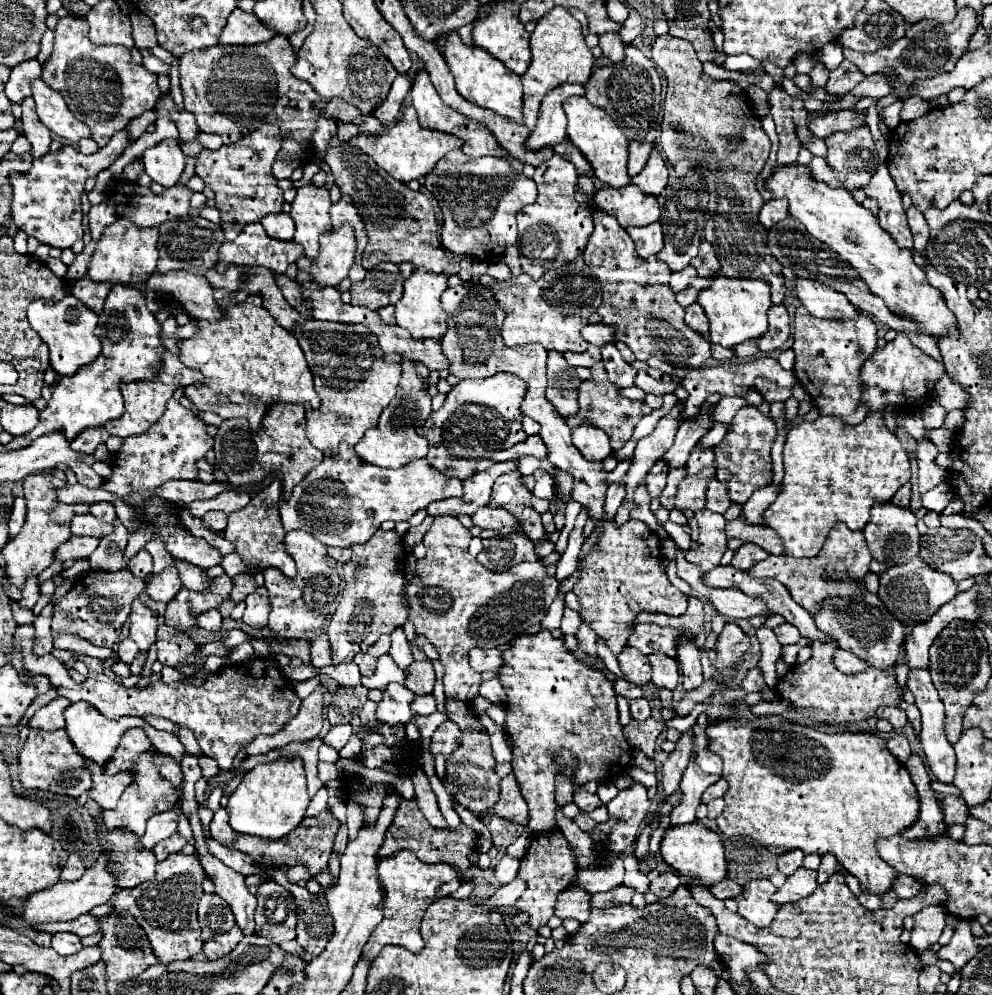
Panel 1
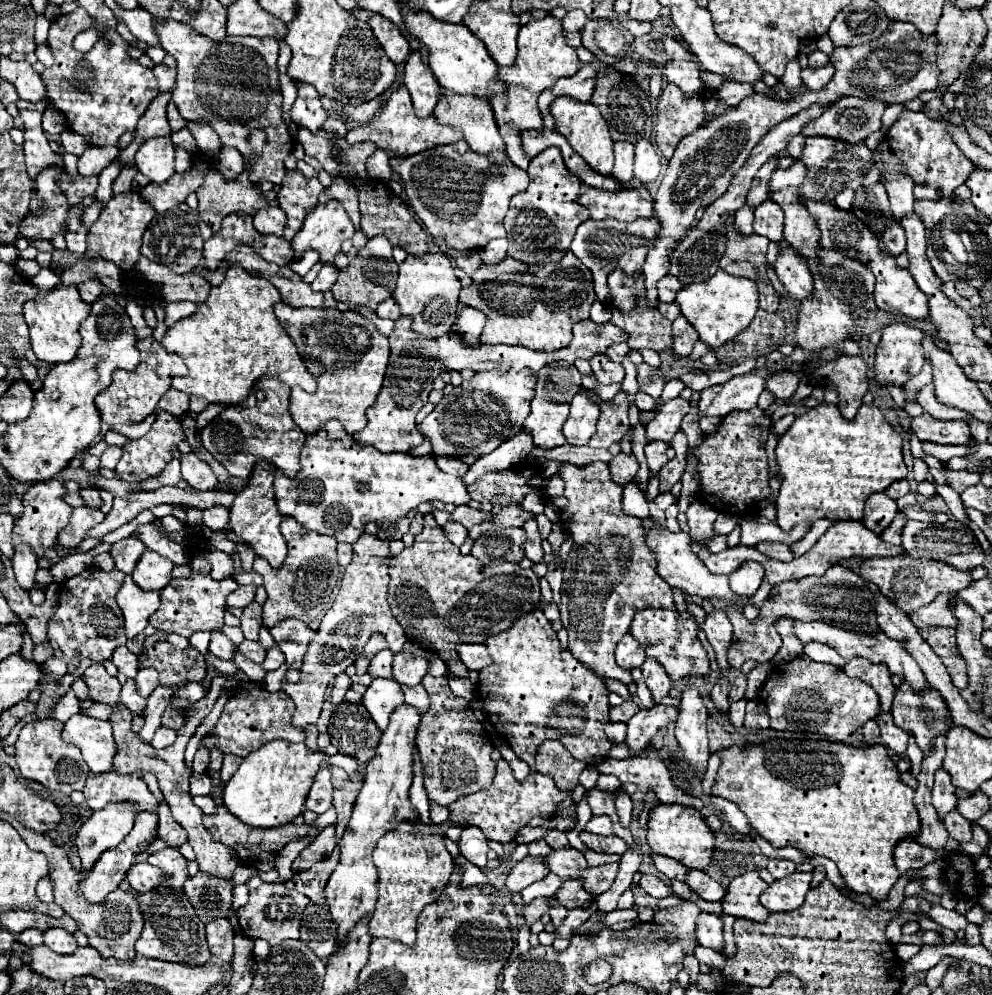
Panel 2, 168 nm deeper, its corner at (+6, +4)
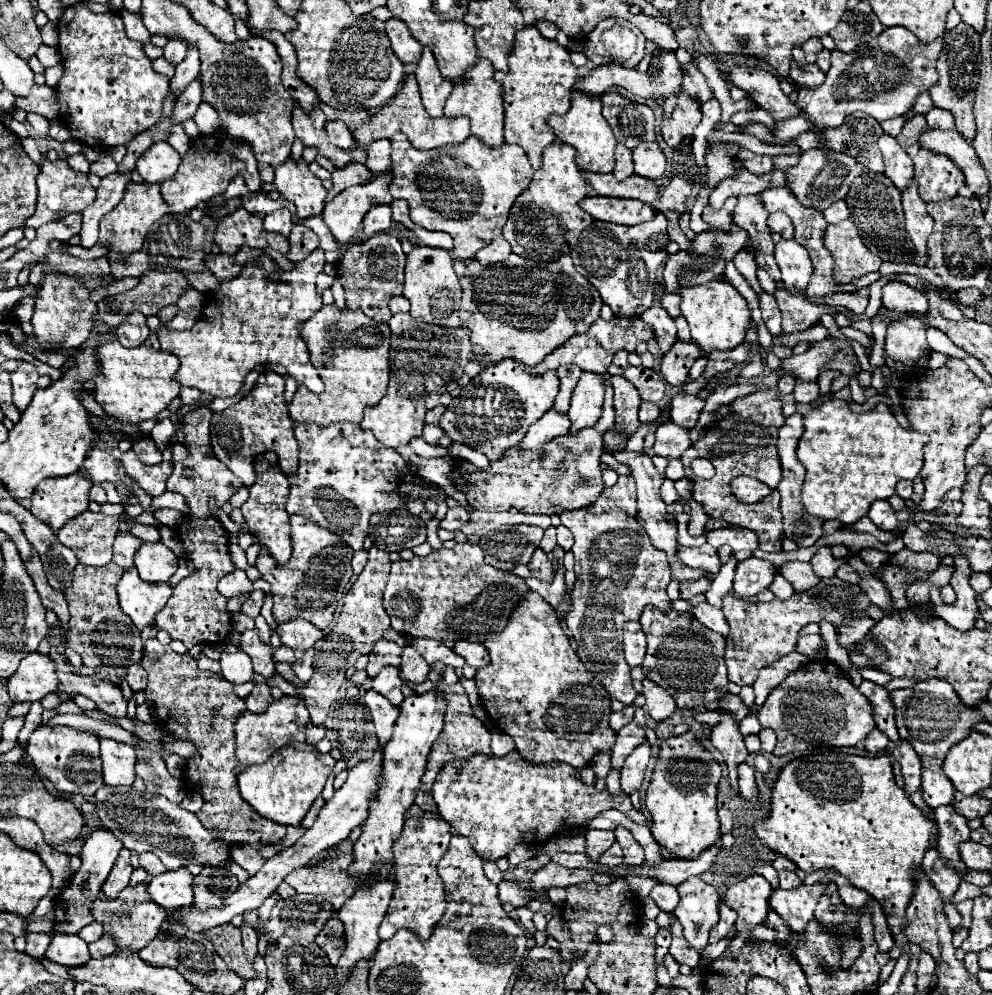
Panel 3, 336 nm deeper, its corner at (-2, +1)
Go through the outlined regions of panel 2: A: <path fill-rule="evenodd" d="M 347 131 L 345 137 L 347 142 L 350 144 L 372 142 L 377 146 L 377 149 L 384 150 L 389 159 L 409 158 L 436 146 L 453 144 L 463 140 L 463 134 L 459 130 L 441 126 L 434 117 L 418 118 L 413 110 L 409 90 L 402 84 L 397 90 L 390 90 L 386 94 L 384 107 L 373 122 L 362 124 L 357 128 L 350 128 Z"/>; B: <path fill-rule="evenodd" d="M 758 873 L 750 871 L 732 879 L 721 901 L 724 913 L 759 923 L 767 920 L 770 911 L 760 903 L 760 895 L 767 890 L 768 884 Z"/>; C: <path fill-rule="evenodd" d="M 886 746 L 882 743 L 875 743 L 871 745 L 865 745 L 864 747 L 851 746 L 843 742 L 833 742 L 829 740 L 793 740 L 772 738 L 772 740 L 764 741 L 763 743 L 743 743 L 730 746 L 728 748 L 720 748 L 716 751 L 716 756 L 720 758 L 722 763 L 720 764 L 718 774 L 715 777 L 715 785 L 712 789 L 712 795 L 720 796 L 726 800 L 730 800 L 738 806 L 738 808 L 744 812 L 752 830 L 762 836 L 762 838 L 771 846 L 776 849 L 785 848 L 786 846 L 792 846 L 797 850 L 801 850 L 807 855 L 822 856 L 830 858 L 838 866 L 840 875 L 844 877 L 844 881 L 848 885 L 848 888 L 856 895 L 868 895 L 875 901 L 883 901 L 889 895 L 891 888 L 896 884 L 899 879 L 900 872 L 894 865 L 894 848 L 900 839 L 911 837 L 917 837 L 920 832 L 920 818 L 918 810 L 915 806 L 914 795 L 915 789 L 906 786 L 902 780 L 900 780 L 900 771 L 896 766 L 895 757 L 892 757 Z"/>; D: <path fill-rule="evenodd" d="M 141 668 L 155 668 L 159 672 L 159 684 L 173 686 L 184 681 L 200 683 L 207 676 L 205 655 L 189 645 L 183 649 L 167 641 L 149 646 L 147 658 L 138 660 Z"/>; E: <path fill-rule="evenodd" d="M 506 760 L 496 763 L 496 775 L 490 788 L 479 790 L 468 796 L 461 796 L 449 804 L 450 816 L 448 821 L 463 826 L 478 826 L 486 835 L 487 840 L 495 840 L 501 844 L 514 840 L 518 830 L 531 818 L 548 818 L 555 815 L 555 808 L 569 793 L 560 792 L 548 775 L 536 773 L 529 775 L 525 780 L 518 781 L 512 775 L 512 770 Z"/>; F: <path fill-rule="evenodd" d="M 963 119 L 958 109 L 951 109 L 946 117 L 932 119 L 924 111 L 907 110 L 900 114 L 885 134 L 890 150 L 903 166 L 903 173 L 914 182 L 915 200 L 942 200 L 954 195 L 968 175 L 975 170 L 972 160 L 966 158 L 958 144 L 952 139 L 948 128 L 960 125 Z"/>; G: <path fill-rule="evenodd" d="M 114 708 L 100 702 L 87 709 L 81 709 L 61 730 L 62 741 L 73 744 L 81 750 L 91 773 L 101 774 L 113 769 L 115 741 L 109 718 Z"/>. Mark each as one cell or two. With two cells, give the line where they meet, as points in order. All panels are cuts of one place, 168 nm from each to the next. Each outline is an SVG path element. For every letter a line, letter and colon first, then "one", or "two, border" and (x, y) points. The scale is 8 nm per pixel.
A: one
B: one
C: one
D: one
E: one
F: one
G: two, border (81, 711), (93, 717), (108, 720)

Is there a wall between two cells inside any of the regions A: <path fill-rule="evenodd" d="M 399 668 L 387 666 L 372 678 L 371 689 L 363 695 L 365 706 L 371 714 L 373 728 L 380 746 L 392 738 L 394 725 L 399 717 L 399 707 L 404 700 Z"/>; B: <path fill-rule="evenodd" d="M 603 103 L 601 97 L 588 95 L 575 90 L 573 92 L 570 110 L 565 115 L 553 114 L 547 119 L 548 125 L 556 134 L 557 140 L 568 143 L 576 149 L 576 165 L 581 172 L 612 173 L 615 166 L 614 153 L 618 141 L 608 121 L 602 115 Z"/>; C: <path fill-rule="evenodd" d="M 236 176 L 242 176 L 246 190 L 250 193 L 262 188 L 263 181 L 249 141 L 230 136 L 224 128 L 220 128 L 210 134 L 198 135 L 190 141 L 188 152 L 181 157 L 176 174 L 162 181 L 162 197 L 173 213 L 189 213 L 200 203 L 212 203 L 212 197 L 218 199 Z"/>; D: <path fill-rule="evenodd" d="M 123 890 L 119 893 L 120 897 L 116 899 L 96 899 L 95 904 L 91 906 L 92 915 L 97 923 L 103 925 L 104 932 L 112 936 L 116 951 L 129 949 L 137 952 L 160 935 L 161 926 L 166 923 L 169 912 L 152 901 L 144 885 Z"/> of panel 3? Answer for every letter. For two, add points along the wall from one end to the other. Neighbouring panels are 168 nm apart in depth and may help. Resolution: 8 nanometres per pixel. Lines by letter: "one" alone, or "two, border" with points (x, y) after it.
A: two, border (371, 689), (380, 692), (394, 706), (398, 707)
B: one
C: one
D: one

